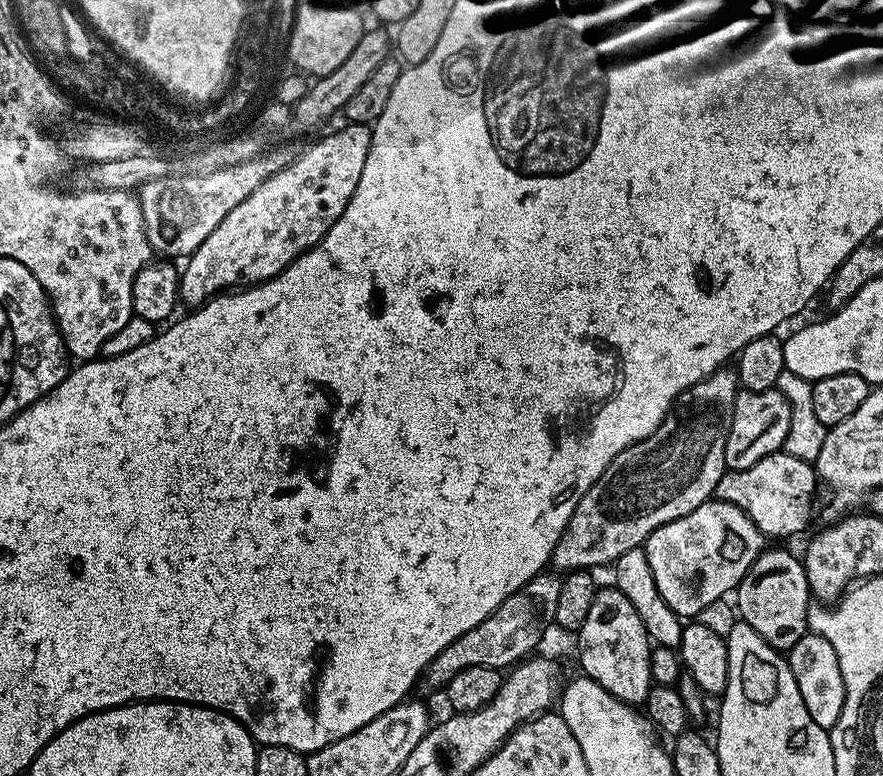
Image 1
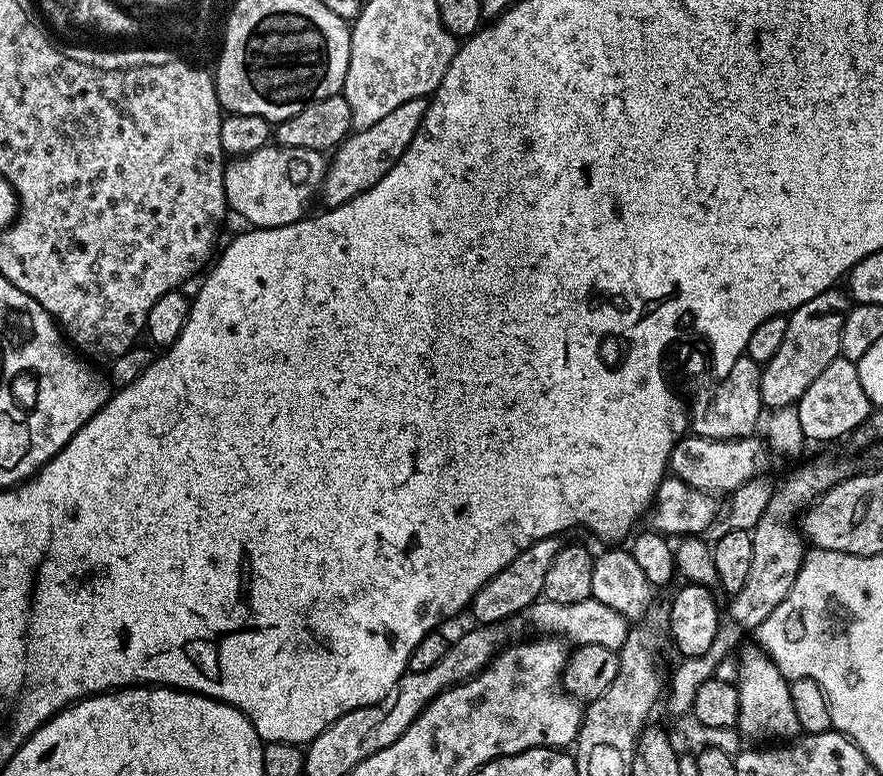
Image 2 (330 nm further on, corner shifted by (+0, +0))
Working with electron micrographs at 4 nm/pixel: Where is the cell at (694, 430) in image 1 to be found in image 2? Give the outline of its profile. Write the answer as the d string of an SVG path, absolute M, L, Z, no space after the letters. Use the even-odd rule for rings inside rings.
M551 536L545 540L534 542L506 570L494 574L478 594L474 594L470 605L470 613L477 625L498 624L501 622L511 621L511 616L519 617L523 612L535 602L541 599L546 582L546 570L550 570L550 562L559 554L562 547L561 541L556 536Z

